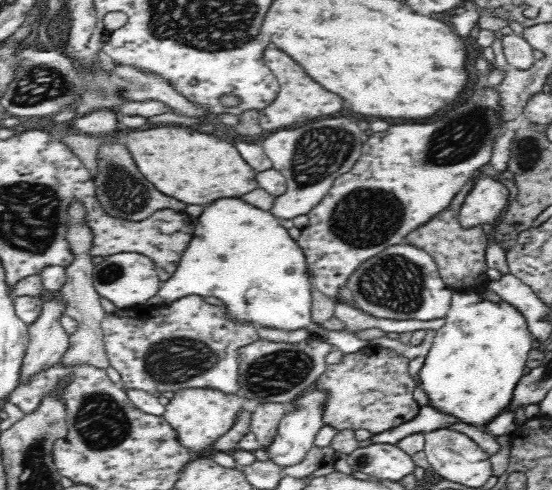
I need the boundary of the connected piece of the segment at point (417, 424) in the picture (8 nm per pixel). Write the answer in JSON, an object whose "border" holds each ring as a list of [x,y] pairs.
{"border":[[[428,404],[420,407],[415,419],[395,426],[393,429],[374,433],[369,438],[369,441],[371,441],[371,444],[384,443],[397,446],[401,439],[405,439],[409,435],[415,435],[415,433],[425,434],[437,429],[447,429],[453,427],[453,425],[459,425],[459,423],[463,423],[461,418],[453,414],[447,414]]]}

